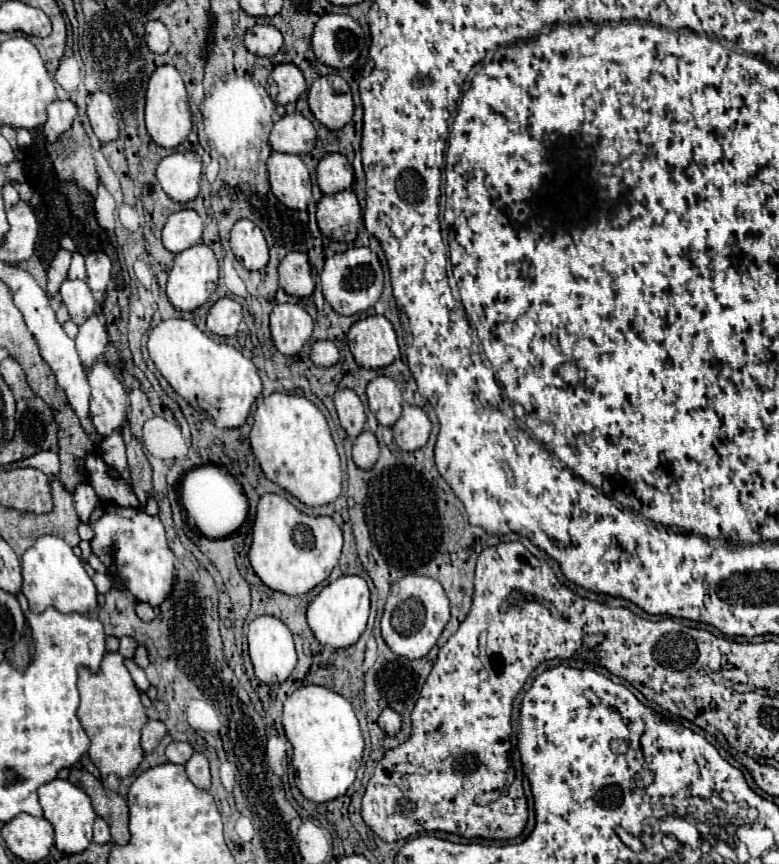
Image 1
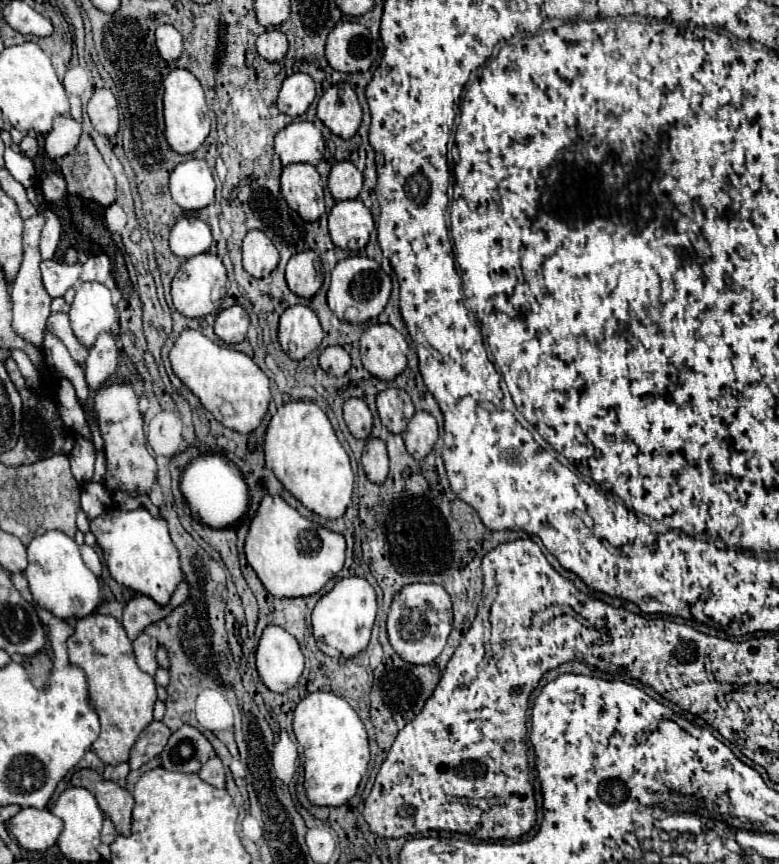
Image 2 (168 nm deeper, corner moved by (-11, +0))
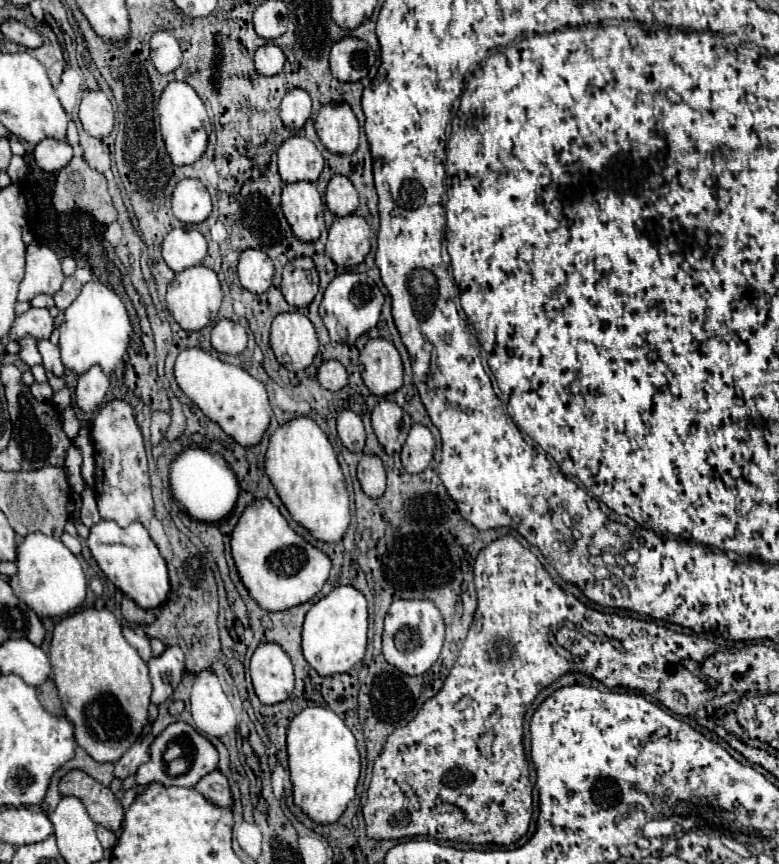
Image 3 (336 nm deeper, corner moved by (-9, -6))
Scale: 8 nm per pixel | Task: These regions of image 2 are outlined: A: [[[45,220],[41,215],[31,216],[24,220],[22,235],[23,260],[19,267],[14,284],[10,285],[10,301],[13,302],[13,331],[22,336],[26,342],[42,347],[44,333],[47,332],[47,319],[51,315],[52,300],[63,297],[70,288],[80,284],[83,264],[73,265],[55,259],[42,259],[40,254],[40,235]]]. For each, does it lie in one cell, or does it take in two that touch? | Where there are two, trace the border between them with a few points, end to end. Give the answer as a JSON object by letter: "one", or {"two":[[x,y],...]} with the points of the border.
{"A":{"two":[[42,259],[39,264],[41,285],[53,298]]}}

